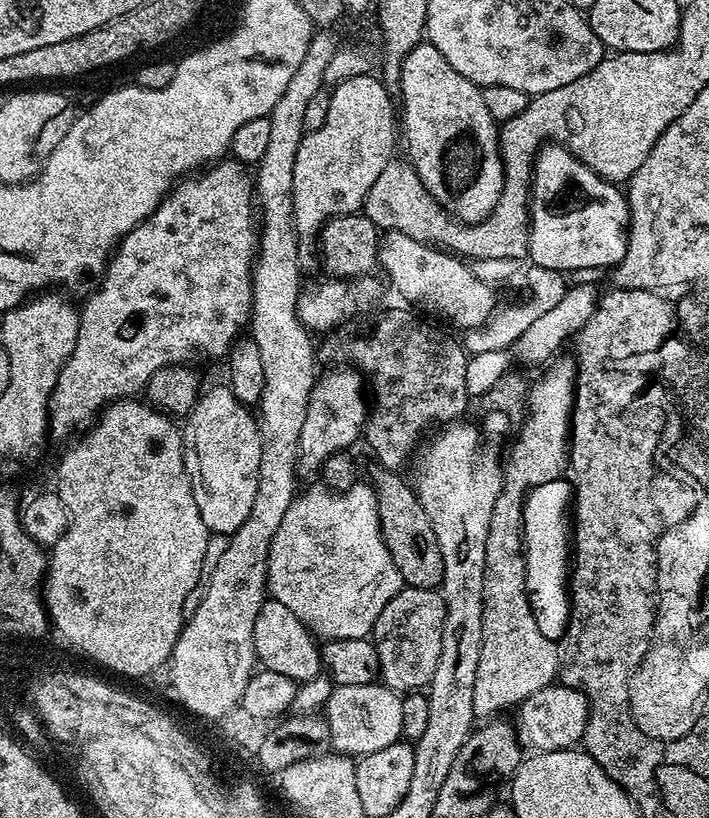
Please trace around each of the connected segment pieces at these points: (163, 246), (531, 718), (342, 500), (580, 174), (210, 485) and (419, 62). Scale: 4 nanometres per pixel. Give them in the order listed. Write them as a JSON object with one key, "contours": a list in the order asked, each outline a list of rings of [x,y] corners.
{"contours":[[[[224,158],[219,162],[213,163],[203,174],[196,174],[191,178],[185,179],[179,187],[168,193],[166,199],[161,202],[159,207],[148,215],[148,219],[143,220],[138,227],[132,228],[131,231],[125,233],[123,240],[120,241],[118,247],[113,251],[111,260],[108,261],[108,270],[104,279],[100,281],[98,287],[91,293],[93,296],[85,302],[84,308],[82,304],[78,342],[74,346],[72,356],[66,362],[66,366],[62,366],[62,370],[58,374],[58,382],[52,391],[52,401],[48,403],[50,432],[53,437],[55,435],[68,436],[75,428],[81,427],[80,429],[83,429],[85,427],[84,419],[91,412],[99,414],[108,407],[110,402],[139,393],[136,391],[139,388],[141,391],[155,372],[163,368],[169,368],[172,364],[182,364],[191,361],[190,358],[195,352],[201,352],[204,356],[221,356],[221,358],[228,356],[232,345],[236,343],[238,337],[243,333],[240,331],[243,328],[245,331],[249,327],[252,314],[252,278],[254,275],[254,261],[258,251],[258,216],[257,213],[256,216],[252,213],[252,196],[254,200],[254,180],[250,175],[249,169],[245,165],[239,164],[236,160]]],[[[553,682],[522,701],[518,705],[518,711],[520,713],[514,717],[514,731],[519,736],[520,744],[533,753],[557,752],[579,745],[585,739],[590,701],[580,689]]],[[[357,482],[348,492],[335,491],[331,487],[312,488],[308,493],[297,495],[292,501],[290,510],[286,510],[286,518],[278,526],[278,530],[272,539],[272,545],[268,551],[268,586],[267,595],[273,600],[282,602],[290,614],[294,614],[308,627],[309,632],[324,640],[362,640],[371,633],[372,627],[376,625],[378,614],[382,614],[382,606],[394,598],[402,587],[402,581],[398,574],[398,566],[394,566],[394,558],[390,558],[390,550],[380,533],[380,514],[378,512],[378,502],[376,501],[376,491],[371,483]]],[[[545,146],[540,149],[534,161],[534,184],[541,188],[544,201],[530,212],[528,230],[528,256],[532,263],[545,270],[556,270],[571,274],[583,267],[606,267],[619,264],[628,252],[630,213],[625,193],[614,184],[588,208],[588,180],[599,176],[584,165],[578,157],[559,146]]],[[[231,387],[212,388],[203,393],[200,399],[196,401],[196,407],[190,413],[192,419],[192,440],[190,436],[190,467],[188,469],[188,477],[192,479],[192,493],[194,494],[194,502],[198,502],[198,514],[202,514],[202,522],[211,525],[214,518],[212,516],[236,516],[232,520],[231,527],[233,529],[240,528],[244,525],[244,520],[250,518],[250,510],[254,506],[255,495],[258,494],[258,480],[260,478],[260,467],[262,466],[262,442],[260,440],[260,426],[255,415],[251,416],[249,405],[241,402],[239,398],[232,392]]],[[[421,42],[418,46],[414,46],[414,50],[404,59],[402,70],[400,71],[399,93],[401,98],[404,98],[404,108],[402,104],[402,140],[403,143],[404,140],[408,143],[406,156],[412,167],[415,168],[418,178],[426,186],[429,194],[448,211],[448,215],[452,219],[459,220],[461,224],[482,222],[498,206],[500,195],[504,190],[504,159],[500,157],[500,129],[498,122],[494,118],[490,118],[490,109],[486,106],[480,85],[462,78],[462,74],[458,74],[458,70],[454,70],[454,66],[450,66],[450,62],[446,62],[446,58],[442,58],[442,54],[438,54],[438,50],[431,42]]]]}

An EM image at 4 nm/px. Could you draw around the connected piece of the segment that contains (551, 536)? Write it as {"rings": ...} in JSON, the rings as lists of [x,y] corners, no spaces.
{"rings":[[[564,478],[551,480],[532,488],[523,506],[527,596],[540,632],[555,642],[565,637],[571,610],[570,561],[574,531],[574,486],[571,481],[566,481]]]}

